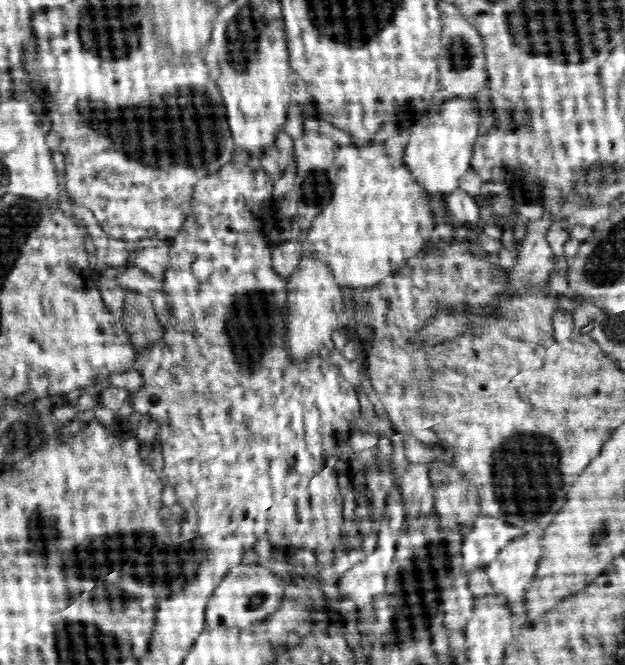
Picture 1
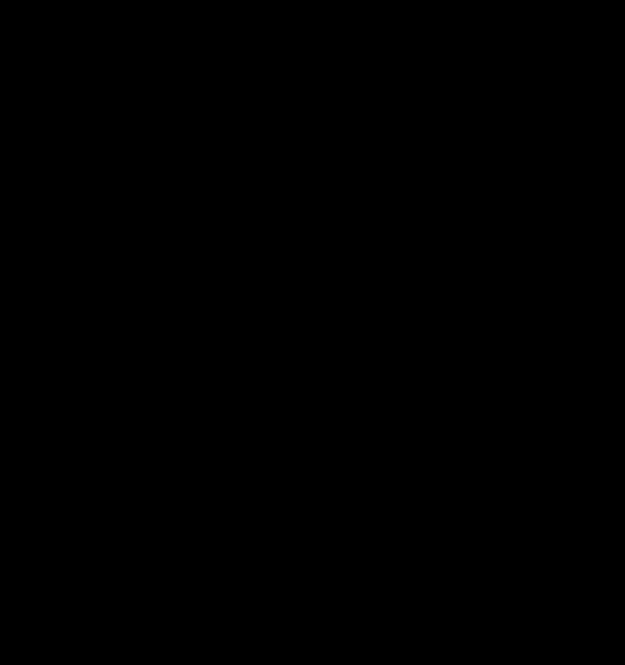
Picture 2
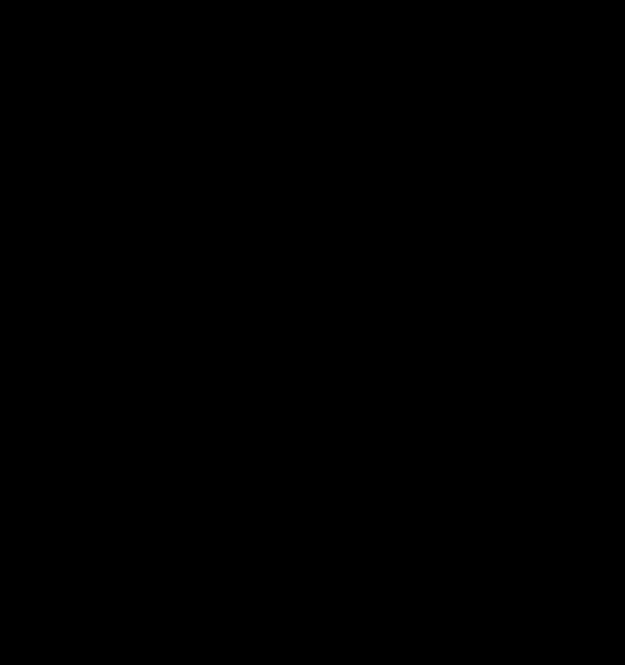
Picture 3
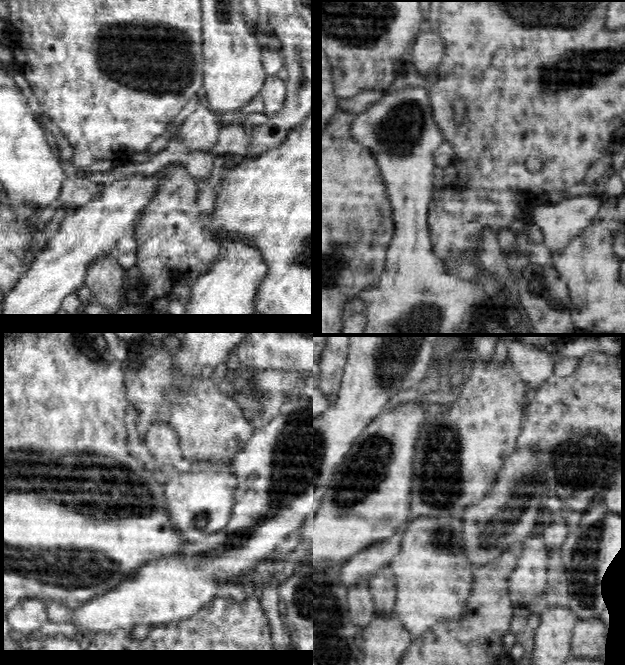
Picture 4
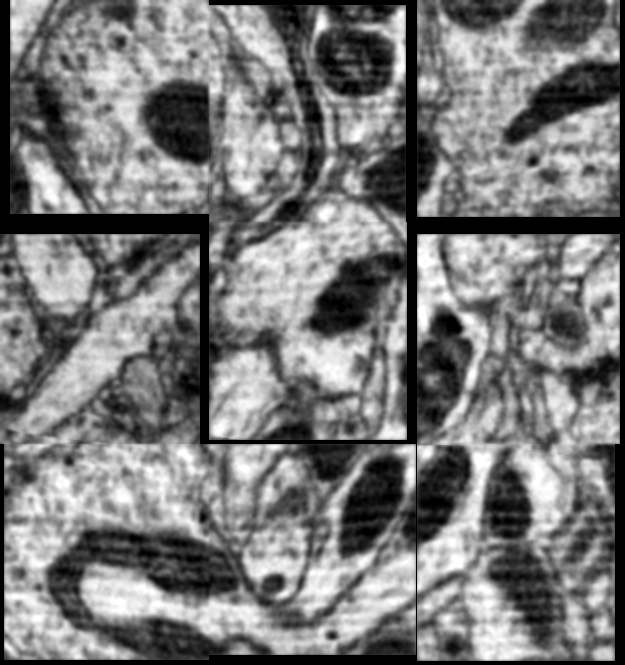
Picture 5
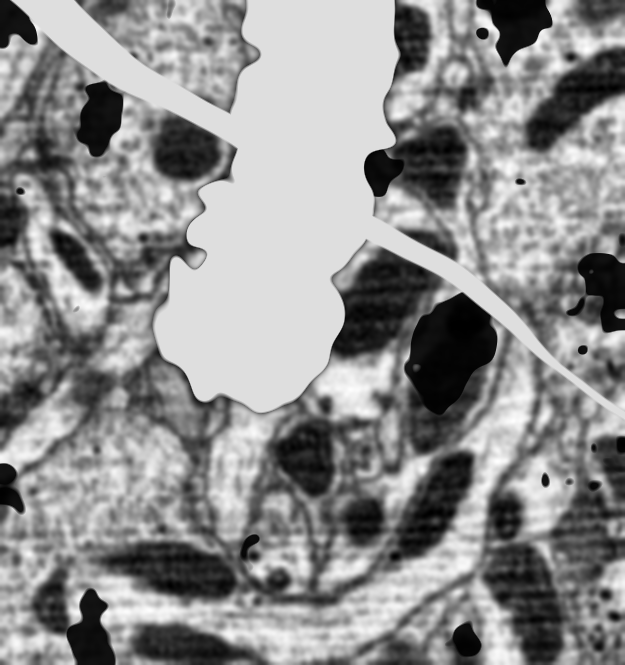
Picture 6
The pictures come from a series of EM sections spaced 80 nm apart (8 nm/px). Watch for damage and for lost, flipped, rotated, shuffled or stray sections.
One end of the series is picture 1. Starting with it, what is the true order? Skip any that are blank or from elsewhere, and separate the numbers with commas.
1, 4, 5, 6

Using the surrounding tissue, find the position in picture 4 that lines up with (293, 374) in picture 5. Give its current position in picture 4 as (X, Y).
(257, 308)

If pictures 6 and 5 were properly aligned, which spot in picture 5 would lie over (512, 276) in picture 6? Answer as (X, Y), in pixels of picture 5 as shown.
(481, 291)

